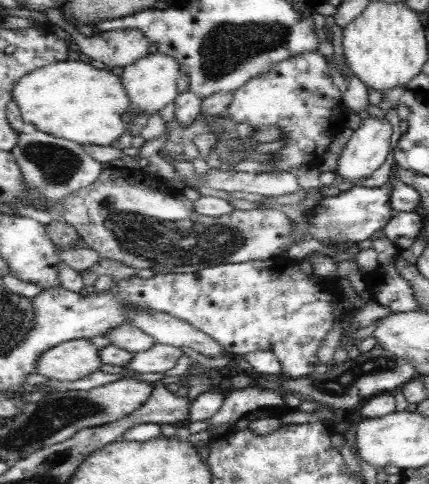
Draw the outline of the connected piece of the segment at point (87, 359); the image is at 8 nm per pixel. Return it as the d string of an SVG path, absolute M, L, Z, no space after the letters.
M77 339L62 342L45 352L37 364L37 372L49 380L75 382L99 370L102 364L95 346L87 339Z

